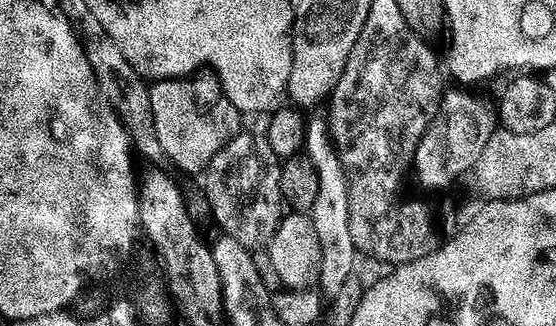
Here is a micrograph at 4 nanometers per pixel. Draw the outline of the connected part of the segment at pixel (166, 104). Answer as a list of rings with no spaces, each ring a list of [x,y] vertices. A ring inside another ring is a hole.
[[[211,69],[194,71],[190,75],[181,75],[178,79],[157,79],[149,86],[148,92],[150,93],[150,109],[152,110],[152,120],[154,121],[154,133],[158,133],[158,145],[162,145],[164,159],[167,160],[167,162],[172,162],[180,171],[189,171],[190,174],[199,176],[210,165],[210,161],[213,157],[216,156],[235,135],[241,134],[242,127],[240,127],[240,119],[242,119],[242,113],[230,101],[230,97],[226,97],[224,87],[220,83],[220,78],[216,75],[215,71]]]

